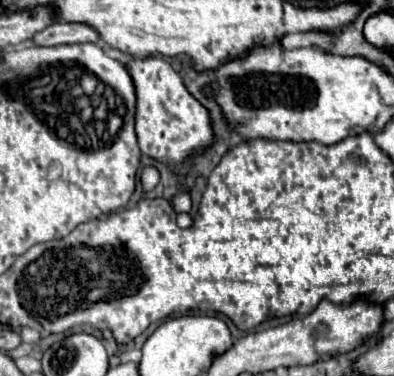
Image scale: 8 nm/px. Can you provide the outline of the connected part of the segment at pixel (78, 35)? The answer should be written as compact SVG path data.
M56 22L34 36L38 46L58 46L58 44L78 44L78 42L98 42L100 34L88 24L80 22Z

